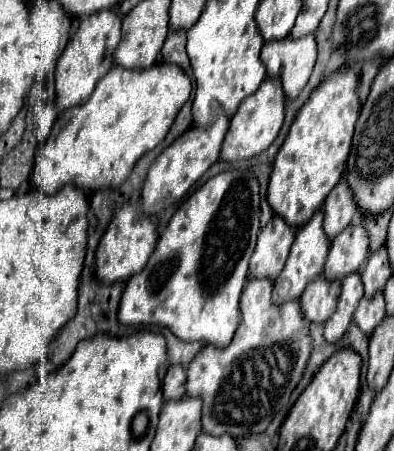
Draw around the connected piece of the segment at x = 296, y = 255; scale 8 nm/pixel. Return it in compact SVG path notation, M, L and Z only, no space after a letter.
M316 211L314 217L296 233L296 241L290 249L290 255L288 255L288 261L282 269L282 273L278 275L278 279L274 281L274 291L272 291L272 297L274 297L274 303L286 303L286 301L292 301L292 299L298 299L304 291L304 287L322 273L322 267L326 263L326 255L328 255L328 247L330 247L330 239L326 237L324 229L322 229L322 223L324 223L324 213L322 211Z

